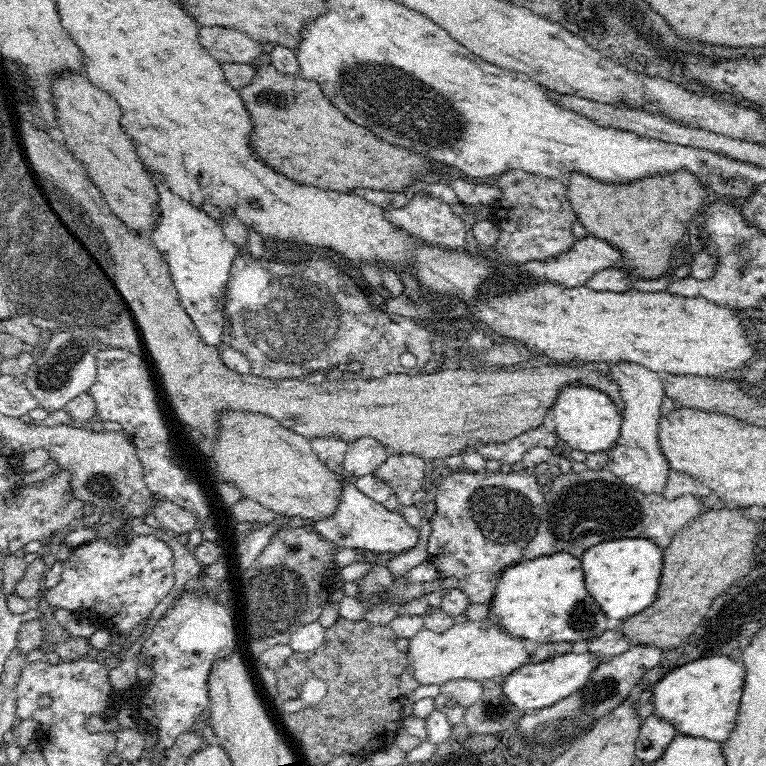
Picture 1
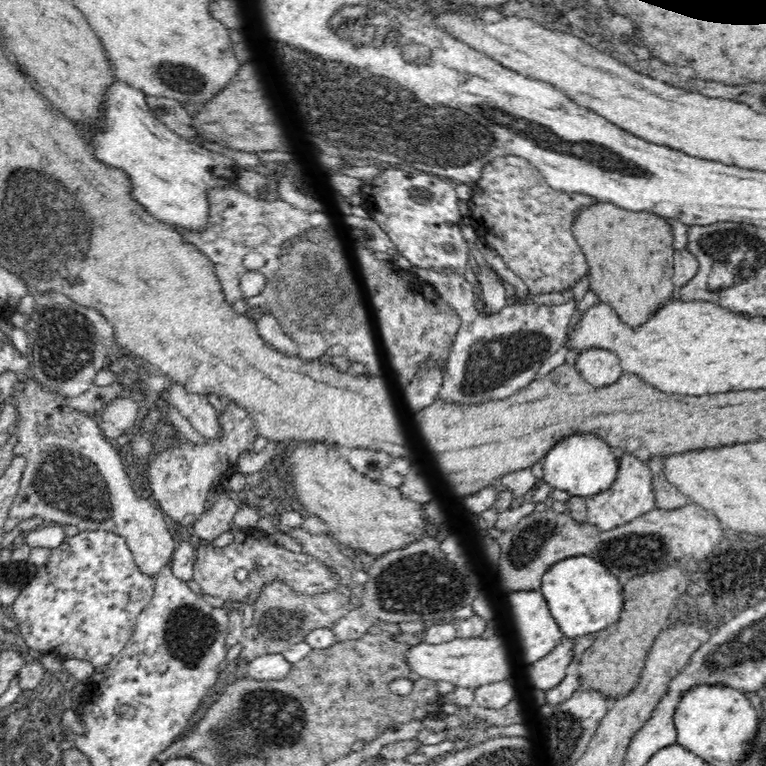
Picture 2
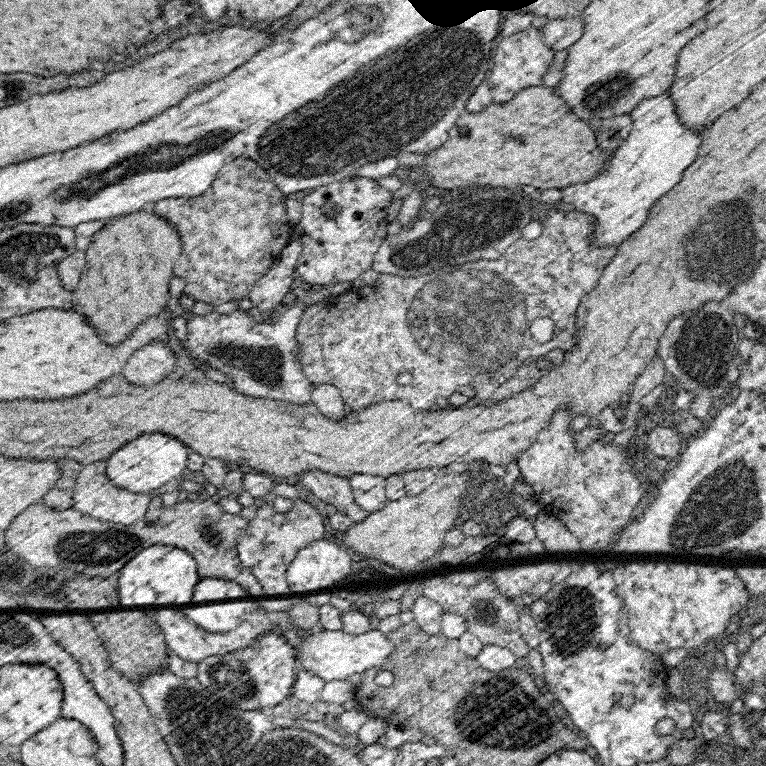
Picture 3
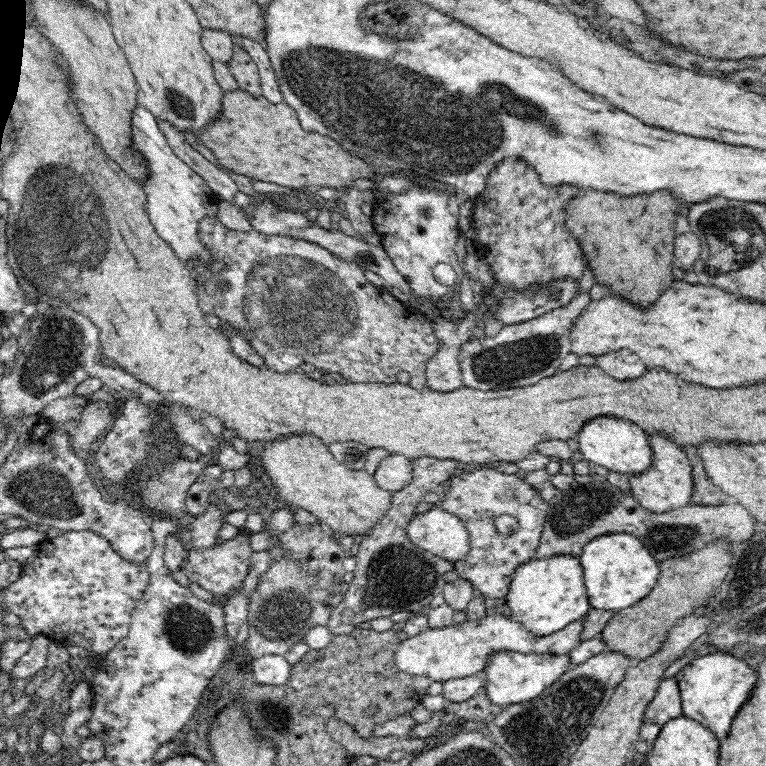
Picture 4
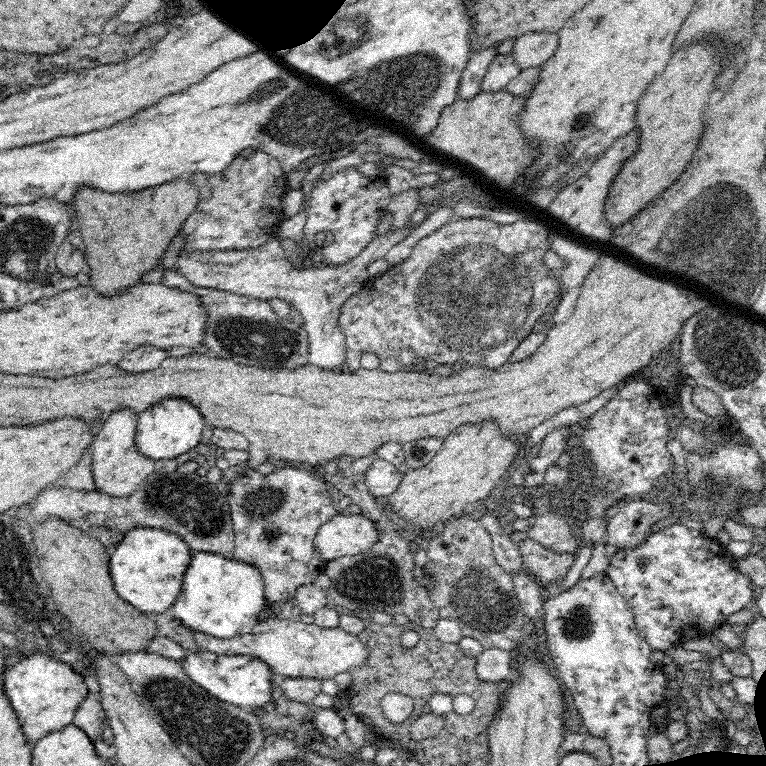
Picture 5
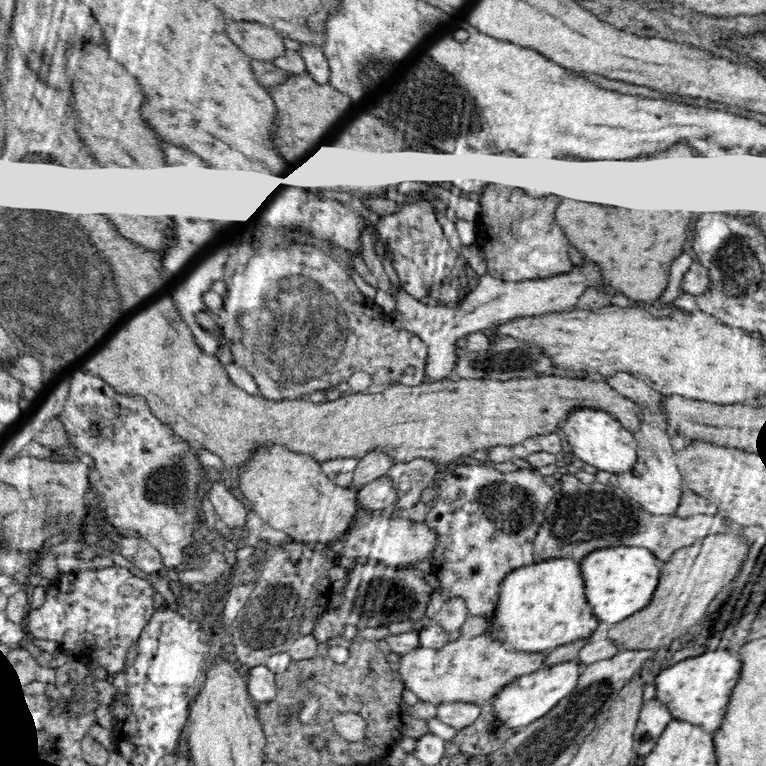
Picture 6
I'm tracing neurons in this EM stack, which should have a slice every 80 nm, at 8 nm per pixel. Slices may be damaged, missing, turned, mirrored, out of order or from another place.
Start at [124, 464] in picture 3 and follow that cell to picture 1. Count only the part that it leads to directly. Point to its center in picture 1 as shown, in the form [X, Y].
[587, 421]

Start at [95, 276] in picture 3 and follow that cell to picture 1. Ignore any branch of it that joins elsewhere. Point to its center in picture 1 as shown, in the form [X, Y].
[647, 217]

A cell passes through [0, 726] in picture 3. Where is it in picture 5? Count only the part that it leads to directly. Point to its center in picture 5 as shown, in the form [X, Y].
[46, 693]

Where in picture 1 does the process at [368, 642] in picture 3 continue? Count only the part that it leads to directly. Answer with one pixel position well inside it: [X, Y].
[476, 649]

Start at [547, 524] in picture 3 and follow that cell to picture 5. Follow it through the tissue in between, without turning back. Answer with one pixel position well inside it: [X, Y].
[552, 531]

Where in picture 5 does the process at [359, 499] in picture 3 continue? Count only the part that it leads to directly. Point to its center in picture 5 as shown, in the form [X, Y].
[381, 479]

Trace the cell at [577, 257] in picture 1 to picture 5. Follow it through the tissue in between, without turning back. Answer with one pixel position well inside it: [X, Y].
[263, 273]

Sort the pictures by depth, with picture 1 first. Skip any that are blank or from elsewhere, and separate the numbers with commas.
1, 6, 5, 4, 2, 3

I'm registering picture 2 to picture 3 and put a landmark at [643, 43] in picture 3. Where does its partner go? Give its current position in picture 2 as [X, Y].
[131, 22]

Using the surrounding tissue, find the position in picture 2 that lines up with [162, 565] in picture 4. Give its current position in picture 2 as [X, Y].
[173, 567]

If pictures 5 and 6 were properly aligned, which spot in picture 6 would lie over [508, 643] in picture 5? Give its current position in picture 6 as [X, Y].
[244, 662]

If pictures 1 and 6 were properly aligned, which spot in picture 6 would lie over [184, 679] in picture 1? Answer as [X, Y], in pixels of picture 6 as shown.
[162, 703]

